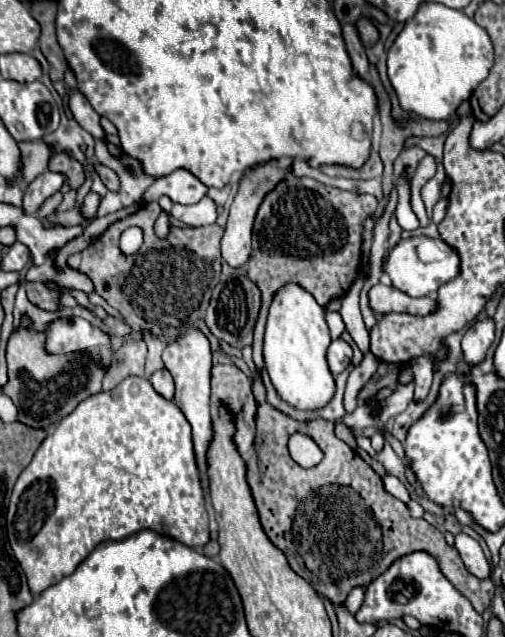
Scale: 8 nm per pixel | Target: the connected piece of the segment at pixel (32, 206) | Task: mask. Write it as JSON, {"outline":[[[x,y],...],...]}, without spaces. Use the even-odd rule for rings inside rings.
{"outline":[[[46,171],[42,175],[38,175],[26,189],[24,193],[24,201],[22,201],[22,209],[26,211],[26,215],[34,215],[40,205],[50,197],[54,195],[60,187],[64,185],[64,175],[60,173],[52,173],[52,171]]]}

